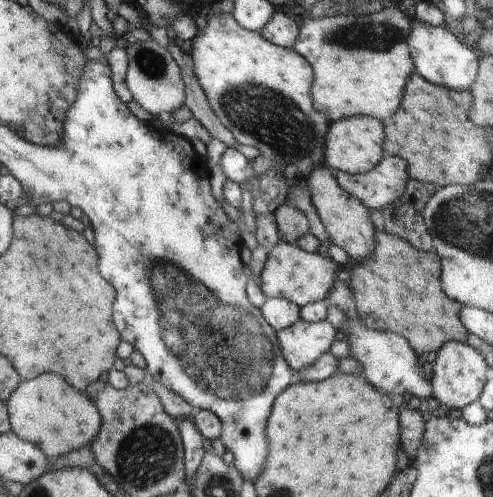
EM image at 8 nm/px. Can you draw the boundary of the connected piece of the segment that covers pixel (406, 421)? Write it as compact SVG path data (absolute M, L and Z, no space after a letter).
M408 406L398 408L398 410L402 448L410 456L410 462L414 464L414 456L417 455L425 433L425 421L419 410L410 409Z

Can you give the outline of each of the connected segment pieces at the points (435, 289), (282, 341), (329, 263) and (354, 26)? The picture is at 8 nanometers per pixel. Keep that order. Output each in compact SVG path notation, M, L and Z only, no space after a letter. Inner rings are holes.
M375 230L375 249L357 264L347 267L357 311L368 328L396 332L410 340L418 355L438 352L448 341L467 342L469 332L460 320L463 306L442 292L440 258L434 250L420 252L398 236Z
M300 318L292 326L279 330L277 332L277 341L288 366L293 371L298 372L310 366L321 354L328 351L339 336L340 330L336 330L326 319L311 323Z
M282 240L268 251L267 261L260 276L260 286L265 298L287 298L299 308L308 303L325 301L335 283L339 269L342 268L330 257L323 258L319 253L306 252L295 243Z
M384 7L369 15L338 14L323 18L306 19L299 28L293 49L301 54L312 67L314 80L310 89L312 104L330 122L357 116L388 118L396 112L402 98L402 88L408 76L415 72L414 63L406 44L413 16L395 7Z

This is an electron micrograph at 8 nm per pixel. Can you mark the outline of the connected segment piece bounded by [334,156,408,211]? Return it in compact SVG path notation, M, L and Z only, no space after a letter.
M383 156L372 170L364 174L348 174L344 171L335 171L334 176L344 192L357 198L370 211L381 210L383 206L398 200L404 192L406 180L408 180L406 162L402 158L396 158L396 156Z

